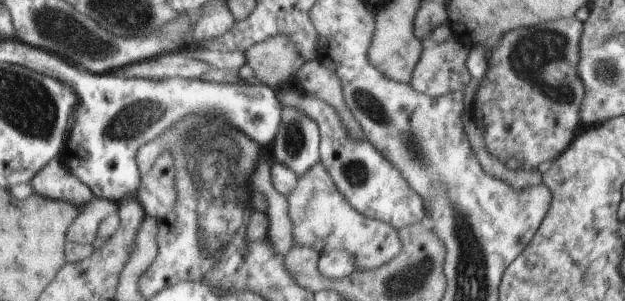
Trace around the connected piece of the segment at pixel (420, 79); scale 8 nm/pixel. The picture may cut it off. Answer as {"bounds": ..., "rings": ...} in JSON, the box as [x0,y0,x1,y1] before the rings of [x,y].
{"bounds":[409,41,471,97],"rings":[[[454,41],[423,44],[409,84],[431,97],[457,93],[471,80],[466,67],[468,53],[466,46]]]}

